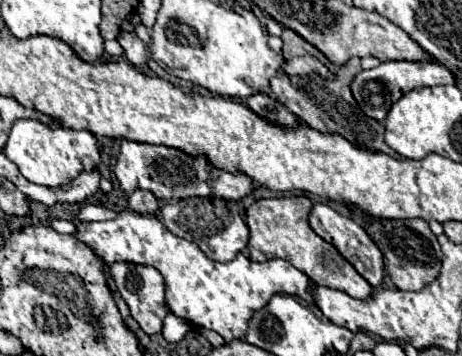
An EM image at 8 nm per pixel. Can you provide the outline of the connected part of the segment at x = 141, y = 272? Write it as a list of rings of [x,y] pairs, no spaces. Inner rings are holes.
[[[113,263],[109,267],[109,273],[115,279],[117,289],[121,297],[125,299],[125,303],[129,305],[131,317],[139,323],[139,327],[147,335],[161,333],[163,319],[165,315],[169,315],[169,307],[165,303],[165,279],[161,279],[161,273],[153,267],[143,267],[143,265],[133,265],[133,263]]]

